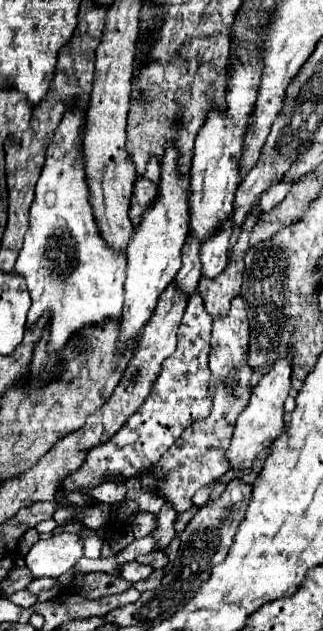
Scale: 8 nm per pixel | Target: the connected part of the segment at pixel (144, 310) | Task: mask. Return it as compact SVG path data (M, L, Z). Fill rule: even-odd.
M174 146L164 148L164 156L160 160L160 190L156 200L142 212L140 224L134 226L134 232L128 240L128 278L126 278L126 300L122 312L122 334L120 342L124 346L130 344L132 338L138 338L148 316L152 316L156 308L158 296L164 288L174 280L180 270L180 256L182 246L190 228L190 208L188 208L188 194L190 194L190 180L188 174L180 172L178 150Z

